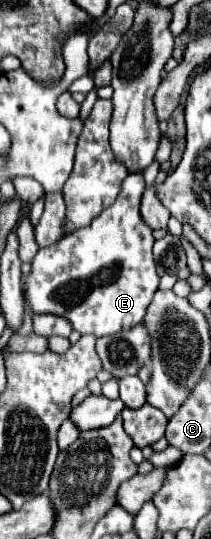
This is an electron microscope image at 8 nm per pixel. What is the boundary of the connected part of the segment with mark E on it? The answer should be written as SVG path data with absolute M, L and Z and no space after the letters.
M141 173L127 175L121 195L91 225L77 229L57 243L39 249L31 273L23 277L23 293L31 313L65 317L81 335L113 335L143 321L157 291L153 263L153 231L141 219L139 203L145 189Z

